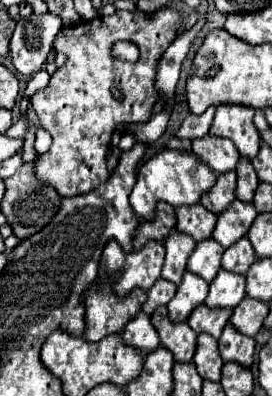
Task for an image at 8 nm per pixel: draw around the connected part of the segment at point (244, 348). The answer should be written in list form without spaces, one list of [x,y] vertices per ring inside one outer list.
[[[231,322],[225,326],[221,338],[219,338],[219,352],[225,362],[239,362],[241,366],[253,364],[253,352],[255,352],[255,340],[249,336],[239,334]]]

